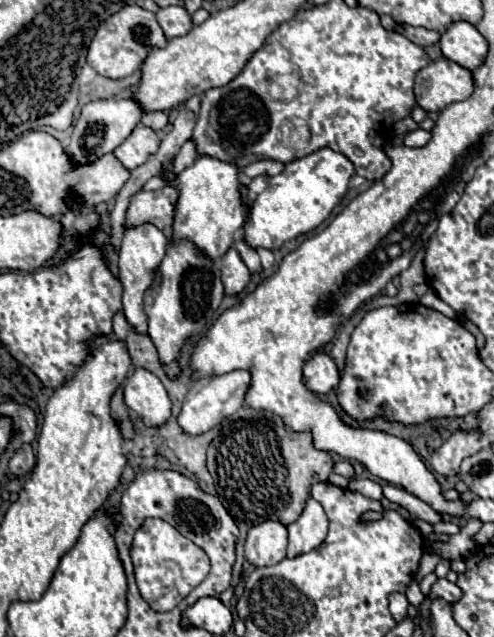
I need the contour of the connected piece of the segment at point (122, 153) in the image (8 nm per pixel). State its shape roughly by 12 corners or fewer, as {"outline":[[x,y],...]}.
{"outline":[[136,125],[114,149],[126,169],[142,165],[160,147],[152,127]]}

